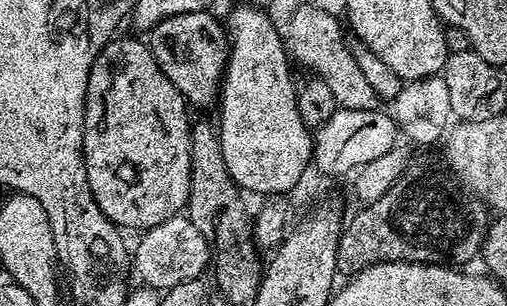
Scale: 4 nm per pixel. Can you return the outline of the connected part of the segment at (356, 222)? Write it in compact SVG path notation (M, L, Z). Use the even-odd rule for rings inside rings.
M409 166L401 177L391 186L389 190L381 198L373 204L366 204L358 207L358 212L353 217L348 217L347 223L341 229L341 241L337 247L337 270L341 274L356 274L369 268L372 264L439 264L444 265L445 260L450 256L452 263L457 266L465 266L468 260L477 260L481 245L485 243L485 233L489 231L491 223L491 212L486 203L482 199L476 199L472 195L466 194L460 187L453 186L453 189L444 188L441 185L441 180L433 172L428 172L425 168L415 168Z

